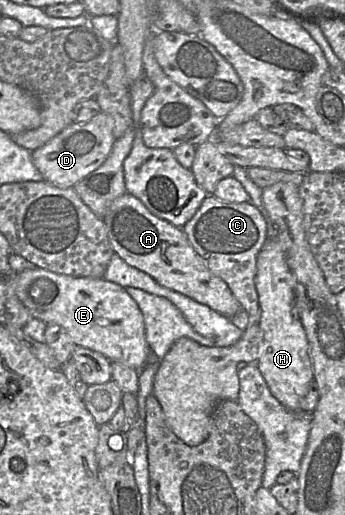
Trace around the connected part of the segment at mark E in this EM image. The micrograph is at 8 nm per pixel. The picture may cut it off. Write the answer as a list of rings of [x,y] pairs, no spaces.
[[[35,267],[17,272],[16,294],[34,318],[60,325],[76,345],[96,351],[110,362],[118,362],[136,370],[143,369],[149,363],[151,349],[145,337],[143,314],[126,288],[104,278],[70,276]]]

